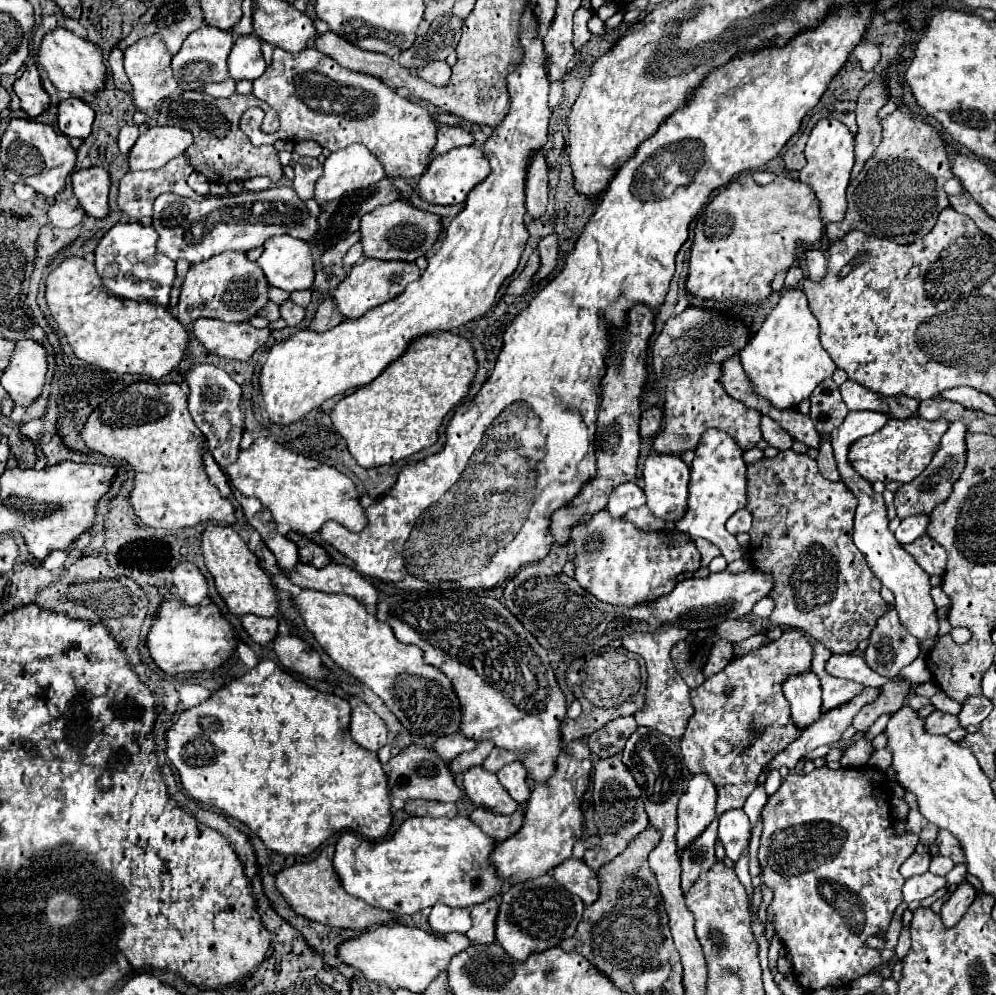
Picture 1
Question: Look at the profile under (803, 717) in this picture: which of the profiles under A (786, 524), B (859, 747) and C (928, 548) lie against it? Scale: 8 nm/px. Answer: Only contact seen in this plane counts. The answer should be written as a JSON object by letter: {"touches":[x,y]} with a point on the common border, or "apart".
{"A":{"touches":[820,686]},"B":"apart","C":"apart"}

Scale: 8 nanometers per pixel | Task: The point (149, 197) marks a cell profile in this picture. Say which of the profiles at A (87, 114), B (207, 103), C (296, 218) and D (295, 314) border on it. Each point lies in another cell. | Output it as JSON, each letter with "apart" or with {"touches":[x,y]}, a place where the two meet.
{"A":"apart","B":{"touches":[188,162]},"C":{"touches":[178,195]},"D":"apart"}

